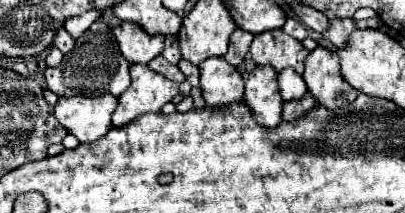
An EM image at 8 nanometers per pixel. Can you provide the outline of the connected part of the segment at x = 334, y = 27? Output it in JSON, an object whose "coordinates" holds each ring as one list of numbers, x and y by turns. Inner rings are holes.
{"coordinates":[[331,19,327,31,323,31,323,37,327,41,331,41,335,47,341,47,341,45,345,45,349,33,353,33,355,29,357,27,355,27,353,19]]}

